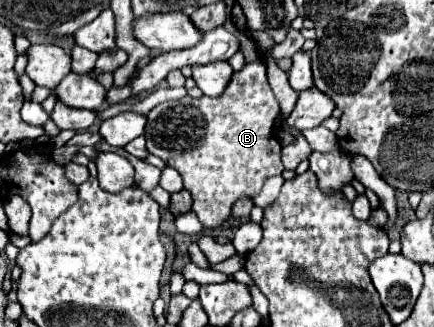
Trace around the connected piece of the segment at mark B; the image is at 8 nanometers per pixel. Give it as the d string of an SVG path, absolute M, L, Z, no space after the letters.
M257 61L257 63L245 63L243 71L237 71L233 75L221 99L209 99L209 97L193 99L185 95L183 99L177 101L159 103L149 111L143 135L147 139L149 153L163 159L167 167L179 171L183 179L183 187L191 193L193 213L199 217L205 229L213 229L223 225L223 221L231 215L231 207L237 199L255 197L261 191L265 179L283 173L281 143L273 133L273 121L279 113L281 109L267 83L265 67L261 61Z

